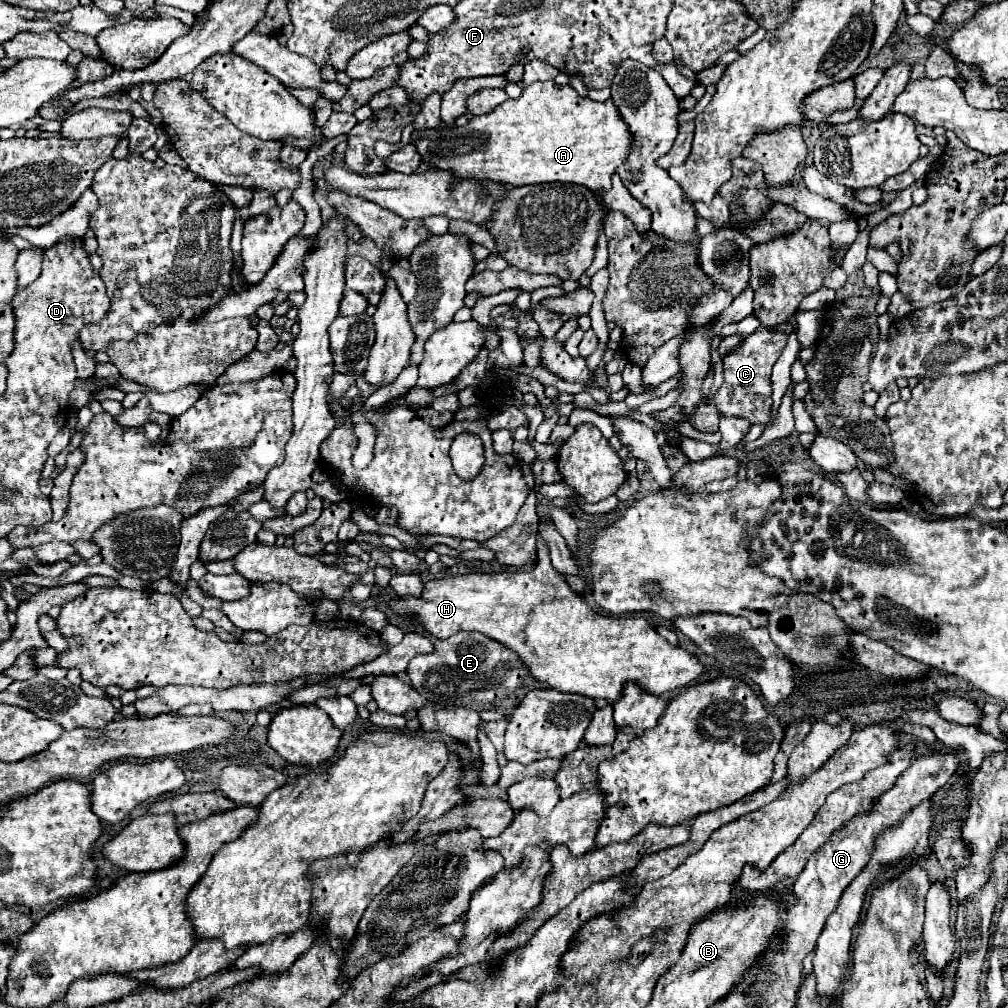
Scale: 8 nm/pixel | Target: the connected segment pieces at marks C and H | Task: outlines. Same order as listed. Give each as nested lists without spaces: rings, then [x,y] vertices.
[[[762,325],[750,337],[746,337],[738,349],[730,351],[724,357],[724,363],[722,363],[724,385],[718,389],[718,393],[700,401],[696,415],[688,419],[690,425],[696,431],[708,431],[708,433],[718,431],[720,417],[740,417],[740,419],[746,419],[750,425],[754,423],[762,423],[764,427],[774,425],[770,371],[776,359],[780,357],[782,349],[786,347],[786,341],[788,341],[788,335],[784,331],[774,331]]]
[[[546,543],[538,545],[538,563],[530,571],[444,575],[428,581],[422,597],[394,597],[390,605],[396,613],[416,613],[422,619],[422,625],[438,639],[446,639],[460,629],[480,631],[516,651],[536,681],[564,693],[580,693],[592,699],[606,699],[610,703],[622,697],[626,683],[636,683],[650,695],[664,695],[666,691],[672,693],[688,687],[704,673],[704,665],[696,655],[690,655],[678,645],[670,645],[644,617],[610,617],[596,613],[552,567]]]

